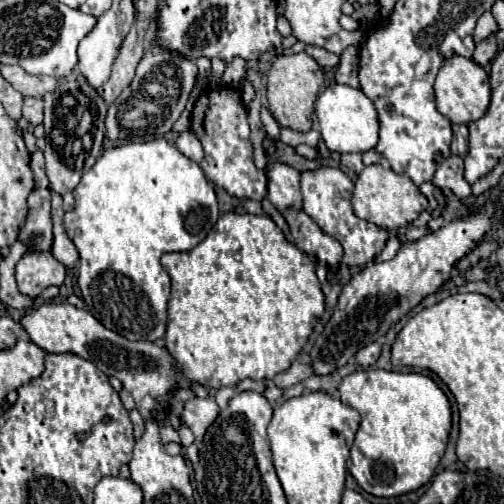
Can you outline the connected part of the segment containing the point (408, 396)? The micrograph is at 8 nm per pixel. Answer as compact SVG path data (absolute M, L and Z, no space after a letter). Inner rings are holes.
M358 370L338 386L340 400L362 416L350 450L350 474L372 496L400 496L426 484L438 466L452 424L450 402L438 384L422 374ZM382 464L386 468L374 468Z

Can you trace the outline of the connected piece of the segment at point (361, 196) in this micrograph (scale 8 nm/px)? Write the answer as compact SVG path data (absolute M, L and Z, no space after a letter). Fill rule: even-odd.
M370 164L364 166L364 170L358 174L356 190L352 196L352 208L362 220L368 220L380 228L394 230L408 226L412 220L416 220L418 214L428 208L428 200L418 190L418 186L412 184L412 180L408 180L408 176L400 176L384 164Z

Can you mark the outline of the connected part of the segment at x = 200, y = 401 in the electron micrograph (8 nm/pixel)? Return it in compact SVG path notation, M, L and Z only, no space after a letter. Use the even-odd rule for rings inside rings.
M210 396L208 398L192 398L192 400L184 402L182 422L192 430L196 440L202 440L208 426L216 420L218 412L220 412L220 408L216 410L214 398L210 398Z

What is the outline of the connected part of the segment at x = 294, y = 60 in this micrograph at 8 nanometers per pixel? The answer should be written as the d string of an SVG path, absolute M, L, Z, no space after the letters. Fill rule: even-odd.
M298 52L294 56L276 56L266 74L266 88L268 88L266 106L274 116L274 120L280 124L280 128L290 128L296 132L310 130L314 100L322 84L324 84L324 72L320 64L306 52Z

